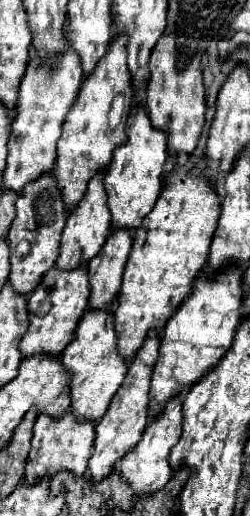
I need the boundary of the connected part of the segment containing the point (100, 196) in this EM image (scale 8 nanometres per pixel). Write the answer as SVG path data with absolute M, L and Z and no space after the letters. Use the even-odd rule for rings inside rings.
M97 171L97 175L89 181L83 199L75 205L75 209L69 211L69 221L61 237L61 255L57 259L59 269L75 269L81 263L87 263L99 253L99 249L107 241L107 235L111 231L111 211L107 207L107 191L103 187L103 177L105 171Z

